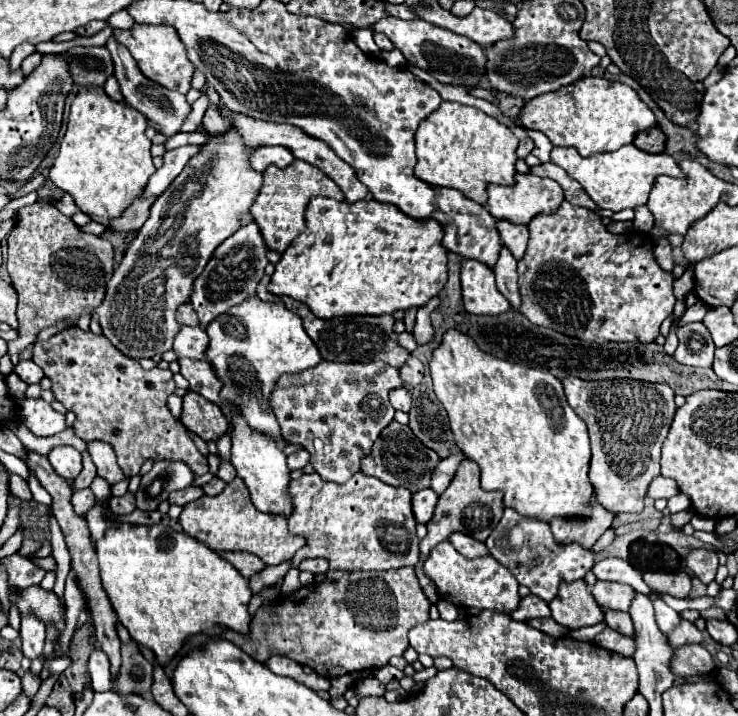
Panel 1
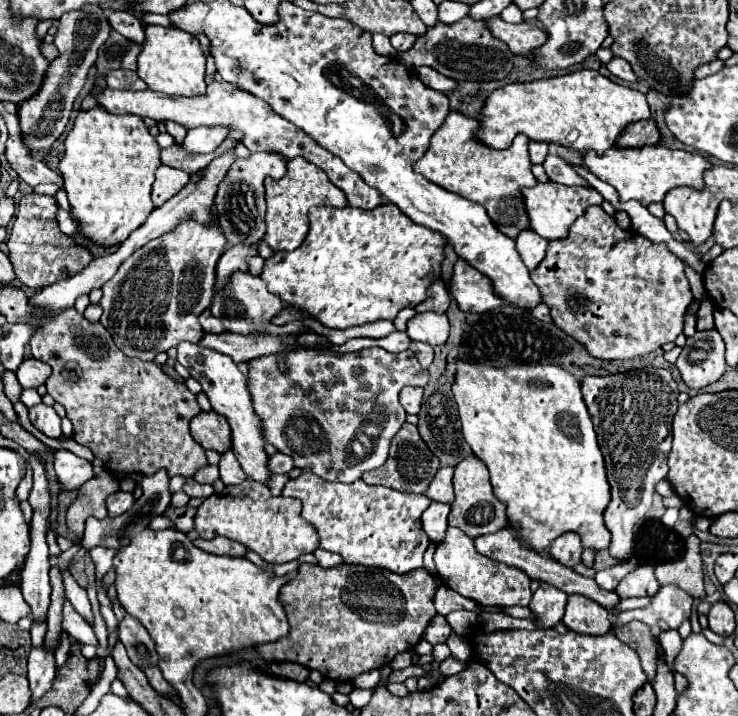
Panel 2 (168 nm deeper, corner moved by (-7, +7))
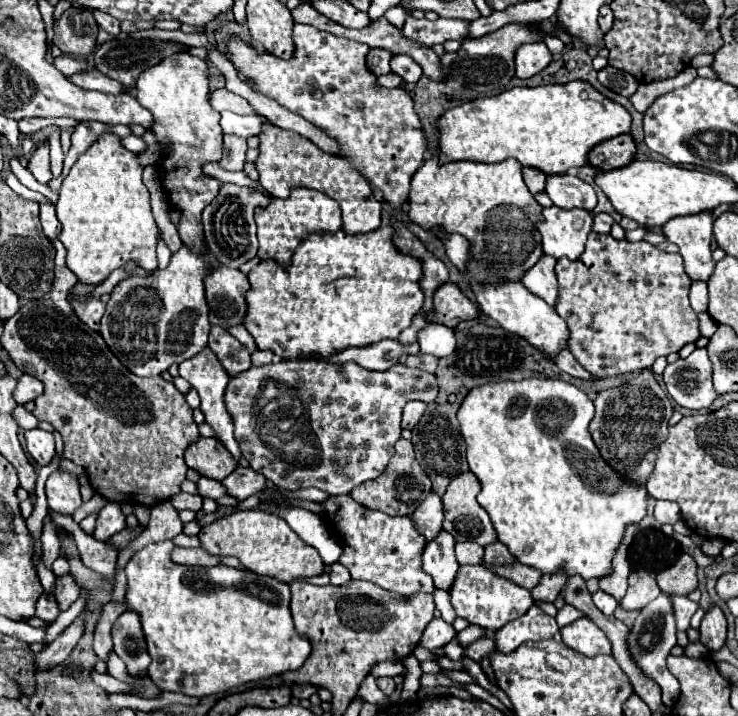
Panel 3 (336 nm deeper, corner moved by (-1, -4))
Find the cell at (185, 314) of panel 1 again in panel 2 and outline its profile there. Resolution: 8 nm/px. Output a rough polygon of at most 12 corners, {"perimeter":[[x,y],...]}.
{"perimeter":[[204,310],[198,320],[206,332],[224,332],[218,318]]}

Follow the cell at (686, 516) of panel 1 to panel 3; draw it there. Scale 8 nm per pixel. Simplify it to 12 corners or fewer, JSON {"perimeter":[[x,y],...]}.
{"perimeter":[[682,555],[658,573],[668,595],[688,595],[698,587],[696,563]]}

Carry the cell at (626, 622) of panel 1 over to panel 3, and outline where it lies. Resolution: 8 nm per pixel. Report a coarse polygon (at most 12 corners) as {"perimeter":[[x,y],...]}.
{"perimeter":[[490,543],[484,549],[484,563],[498,565],[516,561],[502,543]]}

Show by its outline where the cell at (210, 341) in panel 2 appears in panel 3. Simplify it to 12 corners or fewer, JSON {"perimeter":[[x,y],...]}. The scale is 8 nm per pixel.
{"perimeter":[[386,339],[374,347],[342,351],[334,361],[354,361],[370,371],[388,371],[420,345]]}

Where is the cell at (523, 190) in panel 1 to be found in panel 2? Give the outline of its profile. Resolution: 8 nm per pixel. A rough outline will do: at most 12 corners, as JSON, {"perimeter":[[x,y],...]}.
{"perimeter":[[538,182],[520,190],[530,226],[564,238],[584,208],[602,204],[584,186]]}

